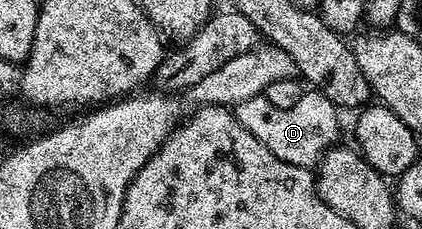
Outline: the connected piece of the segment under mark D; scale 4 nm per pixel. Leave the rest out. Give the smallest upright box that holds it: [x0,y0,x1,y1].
[233,91,340,170]

